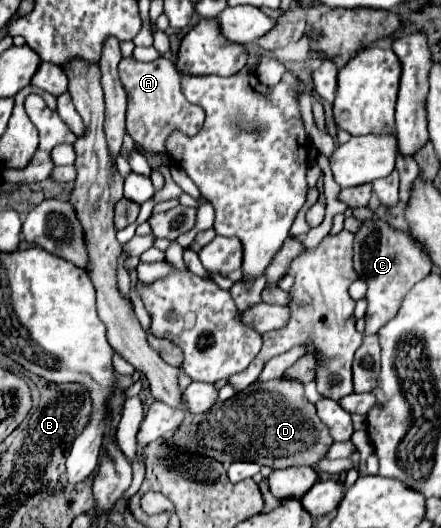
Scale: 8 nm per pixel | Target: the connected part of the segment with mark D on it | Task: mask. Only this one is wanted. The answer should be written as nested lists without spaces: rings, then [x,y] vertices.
[[[276,378],[268,382],[254,382],[246,390],[238,392],[226,402],[216,402],[210,412],[194,414],[186,422],[186,432],[168,440],[168,446],[186,448],[188,452],[198,452],[202,456],[216,458],[224,466],[236,460],[250,460],[270,468],[288,468],[288,466],[316,466],[334,444],[328,426],[318,418],[314,404],[304,396],[304,384],[290,378]]]

